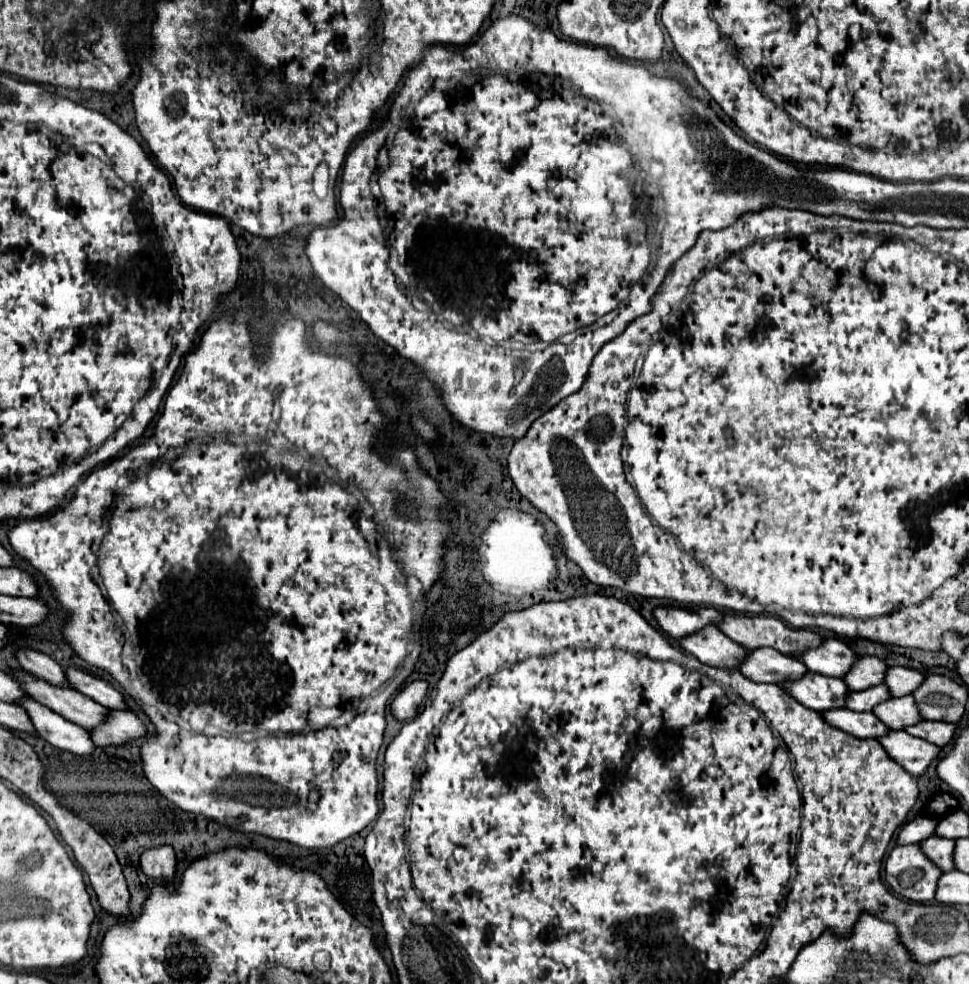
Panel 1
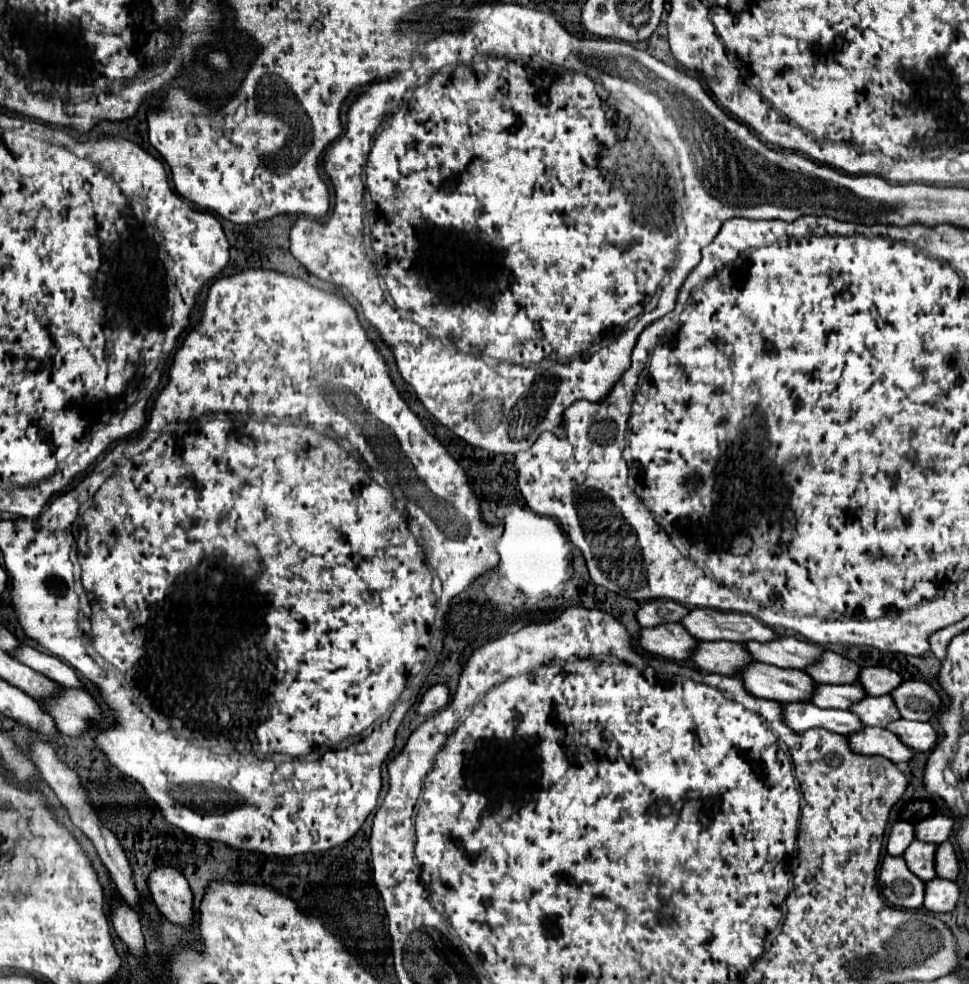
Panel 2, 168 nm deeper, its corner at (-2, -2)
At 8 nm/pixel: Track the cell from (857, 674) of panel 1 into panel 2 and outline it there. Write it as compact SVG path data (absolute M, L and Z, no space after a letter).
M826 650L820 662L808 668L808 674L820 684L856 684L860 678L860 666L836 652Z

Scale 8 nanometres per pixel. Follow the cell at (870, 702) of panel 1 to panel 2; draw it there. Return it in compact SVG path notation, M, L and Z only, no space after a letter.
M818 684L816 694L812 696L812 702L820 708L838 708L838 710L848 710L850 706L858 704L860 700L866 698L866 690L860 684L850 684L850 686L828 686L828 684Z

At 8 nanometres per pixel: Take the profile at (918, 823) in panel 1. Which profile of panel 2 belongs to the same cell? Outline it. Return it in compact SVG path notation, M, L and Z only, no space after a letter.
M898 822L890 830L890 838L886 844L886 850L890 856L902 856L904 850L916 840L914 836L914 826L908 822Z

